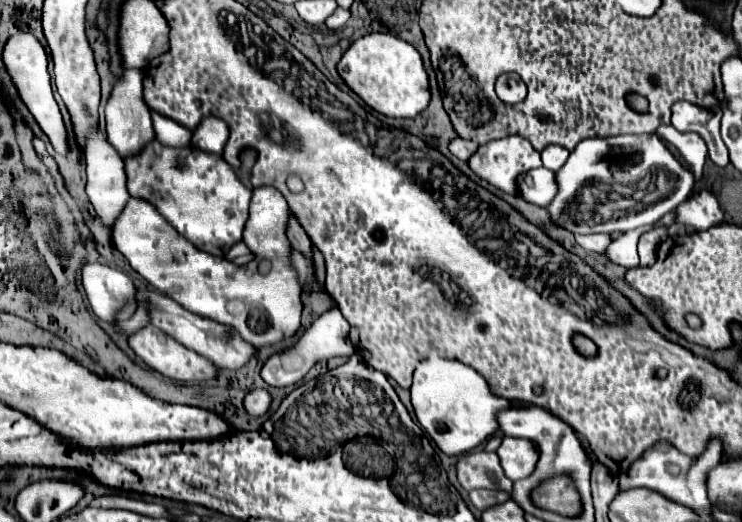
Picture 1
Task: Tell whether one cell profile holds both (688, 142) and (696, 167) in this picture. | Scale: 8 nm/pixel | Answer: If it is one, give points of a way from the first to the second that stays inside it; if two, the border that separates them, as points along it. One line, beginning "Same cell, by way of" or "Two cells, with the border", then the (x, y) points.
Same cell, by way of (695, 155)

